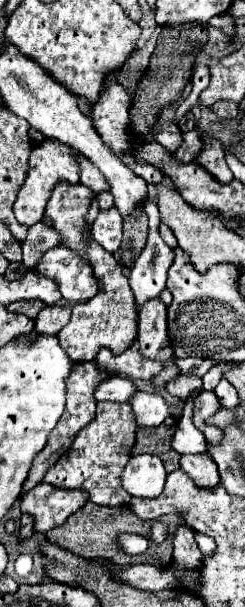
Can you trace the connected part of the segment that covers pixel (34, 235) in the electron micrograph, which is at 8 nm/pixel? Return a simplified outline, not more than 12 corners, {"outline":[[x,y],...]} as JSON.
{"outline":[[43,222],[29,228],[23,264],[33,270],[43,252],[61,244],[61,236]]}

